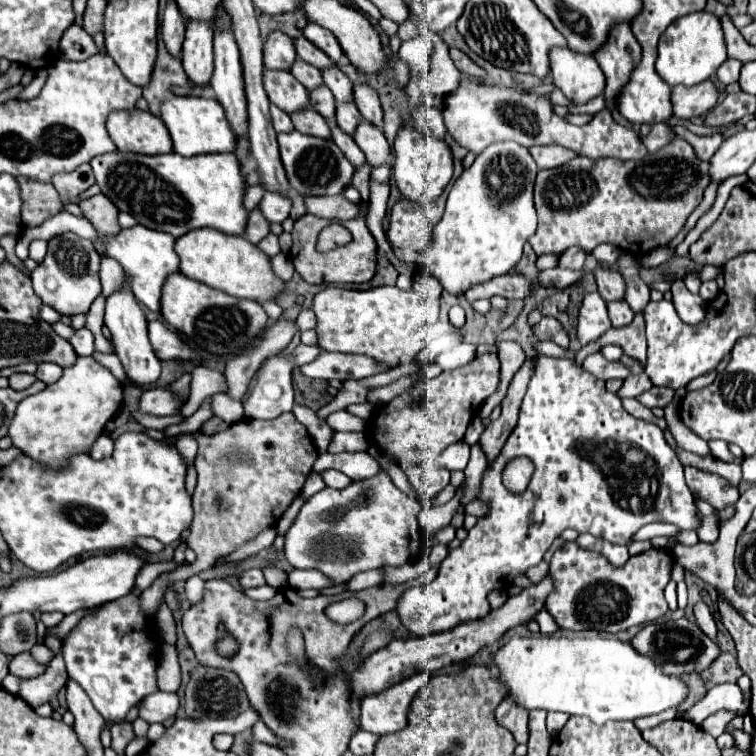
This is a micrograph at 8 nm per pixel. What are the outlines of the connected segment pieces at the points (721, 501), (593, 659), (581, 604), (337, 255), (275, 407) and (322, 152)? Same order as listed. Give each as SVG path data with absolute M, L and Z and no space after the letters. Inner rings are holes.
M685 466L685 480L691 492L697 498L709 502L713 508L723 508L727 504L737 502L739 498L737 488L731 488L721 476L699 470L695 466Z
M511 636L505 642L505 646L499 646L499 650L491 654L489 668L493 668L495 674L497 674L497 680L501 684L505 684L505 688L507 688L505 698L511 698L515 706L525 708L525 710L547 710L547 712L553 710L553 712L567 712L567 714L575 714L575 716L589 716L591 722L595 722L595 724L603 724L603 722L609 722L609 720L635 720L635 718L641 718L641 716L657 714L657 712L667 710L667 708L677 708L687 696L687 686L679 678L671 678L671 676L663 674L651 662L651 658L637 654L629 642L621 642L621 640L615 640L615 638L599 638L599 636L597 638L565 638L565 636L561 636L561 638L557 638L557 636L529 638L529 636Z
M565 542L549 562L549 576L553 578L553 590L547 596L545 608L553 614L559 628L565 630L605 630L605 632L621 632L631 626L639 626L651 622L667 612L667 602L663 598L663 588L671 580L673 570L673 554L665 548L651 548L643 554L631 556L627 564L621 568L609 566L609 562L595 552L585 552L577 546L577 542Z
M305 214L299 220L295 220L293 226L293 246L291 246L291 258L295 264L295 270L301 274L301 278L309 284L363 284L369 282L375 274L375 266L377 266L377 244L373 234L367 228L365 216L357 216L353 220L343 220L341 224L345 228L349 228L349 232L353 234L353 240L349 244L345 244L343 248L335 248L331 252L317 252L315 244L317 244L317 236L319 232L333 224L333 220L323 220L317 218L313 214Z
M299 344L289 358L271 356L269 360L265 360L265 364L259 370L257 384L252 394L243 403L245 416L247 418L277 418L279 414L289 412L295 402L293 402L293 390L285 390L285 386L291 386L291 372L293 372L293 368L313 362L321 352L323 352L323 348L319 344L313 344L313 346Z
M297 130L289 134L277 134L281 160L287 172L287 180L291 188L295 188L303 196L323 196L323 194L339 194L349 182L355 172L351 162L343 156L343 152L335 146L333 140L323 140L315 136L301 134Z

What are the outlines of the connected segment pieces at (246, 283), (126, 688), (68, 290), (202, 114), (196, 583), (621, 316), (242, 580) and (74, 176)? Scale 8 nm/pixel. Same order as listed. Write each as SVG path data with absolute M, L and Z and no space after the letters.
M193 230L183 238L177 238L175 250L181 258L181 274L191 280L203 282L235 298L249 298L257 302L269 302L281 296L287 282L275 276L271 258L243 236L227 236L217 230Z
M133 588L129 594L125 594L123 598L117 598L117 600L113 600L113 602L101 604L101 606L97 606L97 608L89 608L87 614L79 620L79 624L63 638L63 658L65 658L65 664L67 664L67 674L69 674L69 678L73 678L73 680L79 682L79 686L87 692L87 696L91 698L91 702L95 704L95 708L99 710L99 714L101 714L105 720L115 720L115 722L123 722L125 714L127 714L141 698L145 698L145 696L149 696L149 694L153 694L153 692L159 690L159 688L157 688L157 664L159 664L157 652L159 652L159 638L157 638L157 624L155 624L155 618L151 618L151 616L147 616L147 614L143 612L143 608L141 608L141 596L135 592L135 588Z
M65 232L49 240L47 254L43 262L31 272L35 294L43 300L43 304L55 308L59 314L73 316L89 310L91 302L101 292L99 282L99 252L95 250L91 240L79 238L77 234Z
M173 96L171 100L163 102L161 120L165 122L173 138L173 150L181 156L197 156L209 152L235 152L237 136L225 118L223 106L215 98Z
M191 576L185 584L185 594L187 594L187 600L191 602L191 606L199 604L205 594L205 580L199 576Z
M625 300L607 302L607 310L609 310L609 318L611 318L613 326L625 326L633 320L633 310L631 310L631 306L627 306Z
M249 568L249 570L243 570L239 574L239 584L243 588L253 588L253 586L263 586L265 584L265 578L263 578L263 572L259 568Z
M81 164L77 170L67 172L67 174L57 174L53 178L53 186L59 192L63 206L77 200L79 194L83 190L87 190L91 184L95 184L95 178L93 178L93 172L91 172L89 164Z

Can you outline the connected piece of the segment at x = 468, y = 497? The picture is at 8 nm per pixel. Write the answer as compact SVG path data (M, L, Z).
M473 444L471 446L471 458L469 458L469 464L465 468L465 496L461 502L471 502L477 498L477 492L479 492L479 484L481 484L481 476L483 476L483 470L487 466L487 454L483 452L481 444Z

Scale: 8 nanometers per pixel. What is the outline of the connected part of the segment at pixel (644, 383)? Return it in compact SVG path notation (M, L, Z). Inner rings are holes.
M639 374L639 376L629 376L625 382L623 382L623 386L621 386L621 390L617 392L617 396L619 398L637 398L639 394L643 394L645 390L649 390L653 384L649 382L649 378L645 376L645 374Z

